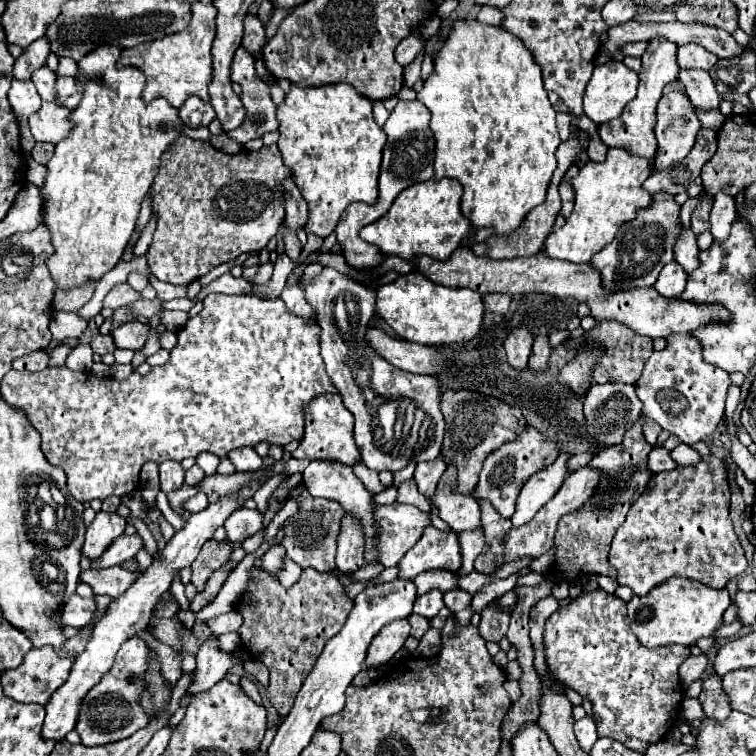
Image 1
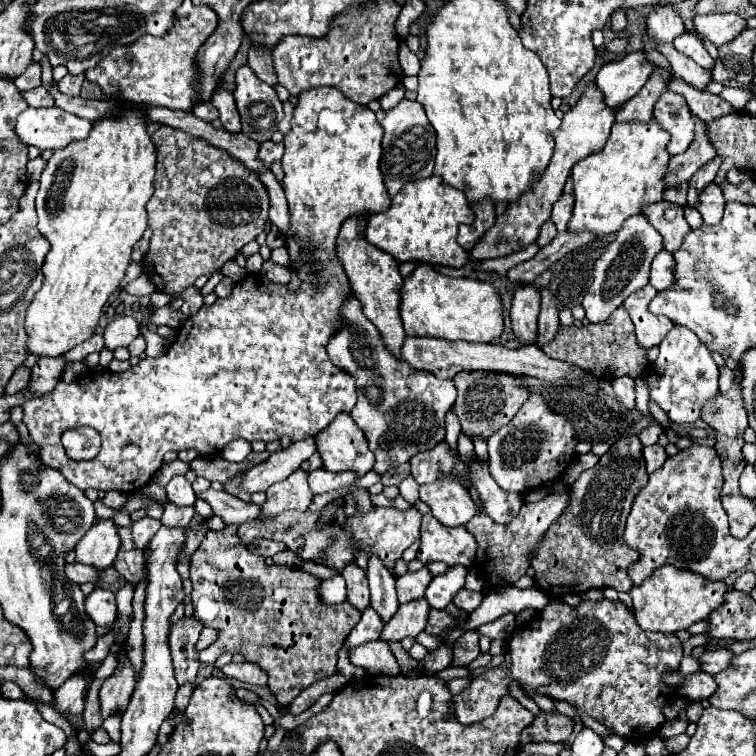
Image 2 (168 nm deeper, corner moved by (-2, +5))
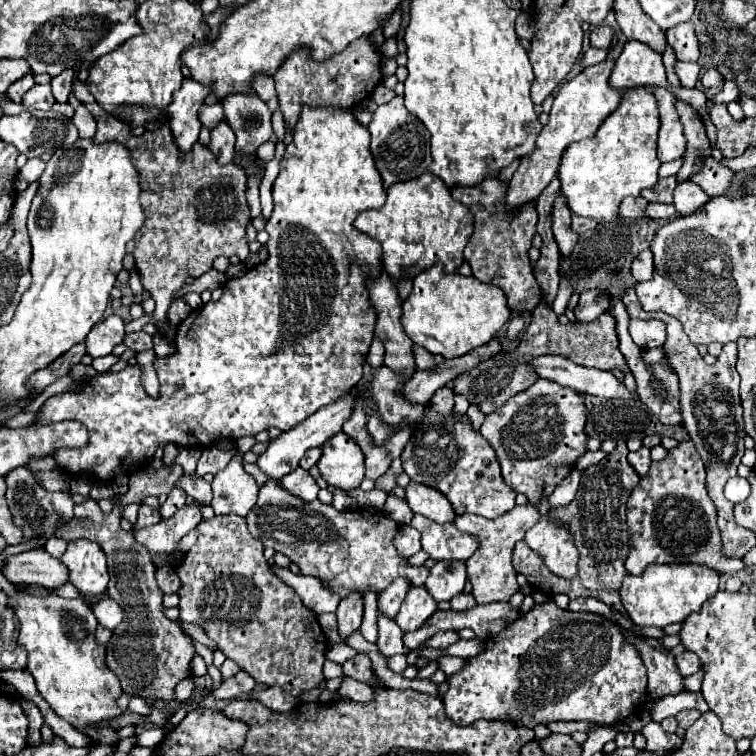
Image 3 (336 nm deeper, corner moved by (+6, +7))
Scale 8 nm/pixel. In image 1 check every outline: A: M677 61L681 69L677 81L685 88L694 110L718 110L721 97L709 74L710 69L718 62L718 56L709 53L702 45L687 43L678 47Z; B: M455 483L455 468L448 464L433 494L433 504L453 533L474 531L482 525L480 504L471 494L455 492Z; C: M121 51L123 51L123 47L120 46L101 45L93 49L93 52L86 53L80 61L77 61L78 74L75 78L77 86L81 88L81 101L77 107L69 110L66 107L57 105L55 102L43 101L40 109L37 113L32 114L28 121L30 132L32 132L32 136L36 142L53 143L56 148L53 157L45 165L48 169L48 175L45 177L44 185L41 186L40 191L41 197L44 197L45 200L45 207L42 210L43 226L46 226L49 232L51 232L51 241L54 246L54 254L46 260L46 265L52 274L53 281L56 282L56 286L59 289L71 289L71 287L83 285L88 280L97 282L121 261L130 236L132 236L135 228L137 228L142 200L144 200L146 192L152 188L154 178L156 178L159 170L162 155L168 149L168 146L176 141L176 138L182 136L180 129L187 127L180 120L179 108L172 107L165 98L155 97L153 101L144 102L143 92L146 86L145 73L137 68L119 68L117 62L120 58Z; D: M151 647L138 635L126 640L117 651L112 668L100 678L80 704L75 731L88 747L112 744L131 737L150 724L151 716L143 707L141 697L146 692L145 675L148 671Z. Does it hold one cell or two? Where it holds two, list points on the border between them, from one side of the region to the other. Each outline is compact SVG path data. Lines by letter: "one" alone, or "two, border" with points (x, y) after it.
A: two, border (681, 70), (697, 68), (708, 72)
B: one
C: two, border (71, 110), (67, 116), (71, 125), (70, 131), (62, 140), (55, 144)
D: one

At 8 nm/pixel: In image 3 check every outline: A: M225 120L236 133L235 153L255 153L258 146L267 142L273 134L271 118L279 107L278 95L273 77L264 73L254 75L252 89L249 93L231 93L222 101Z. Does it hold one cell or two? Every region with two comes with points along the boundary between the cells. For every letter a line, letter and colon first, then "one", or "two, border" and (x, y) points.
A: two, border (252, 88), (263, 101), (272, 113)

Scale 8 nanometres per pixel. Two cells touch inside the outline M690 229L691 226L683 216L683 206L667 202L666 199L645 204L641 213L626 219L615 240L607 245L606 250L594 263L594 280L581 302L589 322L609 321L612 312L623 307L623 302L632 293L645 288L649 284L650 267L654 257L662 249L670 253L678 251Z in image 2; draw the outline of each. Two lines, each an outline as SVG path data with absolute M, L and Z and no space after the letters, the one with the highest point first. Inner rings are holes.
M662 199L658 203L645 204L641 214L662 236L663 250L673 253L681 248L686 233L691 229L683 216L683 206Z
M639 213L626 219L624 225L617 233L617 237L594 263L594 280L585 292L581 305L584 307L586 318L591 323L607 322L609 316L632 293L645 288L649 284L650 267L654 257L662 251L662 236L652 227L649 220Z

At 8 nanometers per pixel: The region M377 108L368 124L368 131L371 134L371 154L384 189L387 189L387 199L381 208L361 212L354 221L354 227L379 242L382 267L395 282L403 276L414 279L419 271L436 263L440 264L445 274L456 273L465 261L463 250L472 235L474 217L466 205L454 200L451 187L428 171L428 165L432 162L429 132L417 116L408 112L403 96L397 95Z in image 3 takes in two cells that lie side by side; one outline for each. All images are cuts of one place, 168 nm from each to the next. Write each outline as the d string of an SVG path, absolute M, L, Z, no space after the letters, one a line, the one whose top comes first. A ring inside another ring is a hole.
M396 96L390 102L377 106L368 124L371 134L371 154L380 173L384 189L398 182L411 180L428 171L432 162L429 132L426 126L408 112L403 96Z
M430 171L411 180L398 182L387 188L387 199L384 206L361 212L354 221L354 227L359 232L367 234L370 239L379 242L381 246L381 260L384 270L392 276L393 280L403 276L414 279L419 271L430 268L436 263L440 264L445 274L456 273L465 261L463 250L473 232L474 217L466 205L454 200L451 187L446 185L442 178L431 174Z

